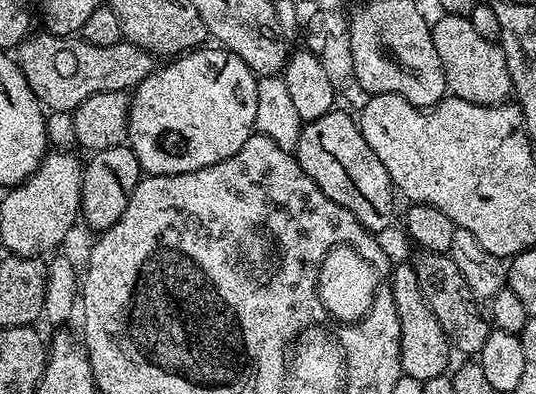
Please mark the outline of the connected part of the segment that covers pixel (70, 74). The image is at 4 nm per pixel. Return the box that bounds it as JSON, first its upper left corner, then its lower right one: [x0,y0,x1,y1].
[16,33,156,112]

